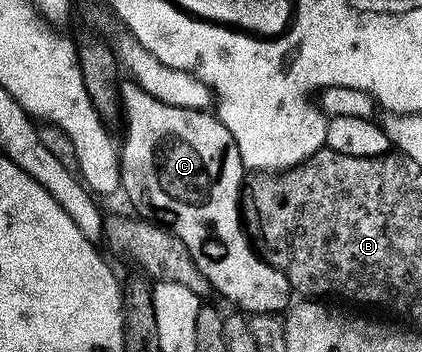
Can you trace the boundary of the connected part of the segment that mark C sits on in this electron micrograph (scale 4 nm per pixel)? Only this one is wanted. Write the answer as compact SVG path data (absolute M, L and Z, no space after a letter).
M137 84L121 85L119 90L120 105L122 107L122 123L124 122L124 146L119 147L120 156L120 184L123 193L128 193L128 198L132 201L132 206L137 215L142 219L151 219L153 223L167 228L176 234L177 238L182 240L187 257L190 262L200 269L200 274L225 298L228 302L233 302L233 307L239 308L241 311L247 312L252 316L276 316L281 312L287 311L290 306L288 302L288 294L290 295L290 287L286 276L282 276L282 272L278 272L273 266L269 266L263 257L248 243L248 238L244 235L244 226L240 223L240 185L245 185L246 171L242 164L242 156L238 152L238 144L234 140L234 136L230 132L230 128L226 128L226 124L222 124L219 117L215 113L205 110L191 110L190 108L174 107L173 104L163 103L162 100L155 99L143 90Z

